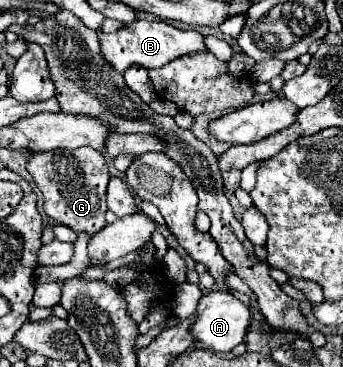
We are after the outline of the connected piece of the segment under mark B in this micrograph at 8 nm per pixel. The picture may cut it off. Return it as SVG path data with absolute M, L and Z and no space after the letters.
M134 21L134 23L124 25L120 31L110 33L110 35L98 33L98 39L100 39L100 49L102 49L104 59L120 75L124 75L130 67L142 67L146 71L160 69L162 65L166 65L182 55L206 49L204 37L198 31L176 29L174 25L170 25L166 21Z

